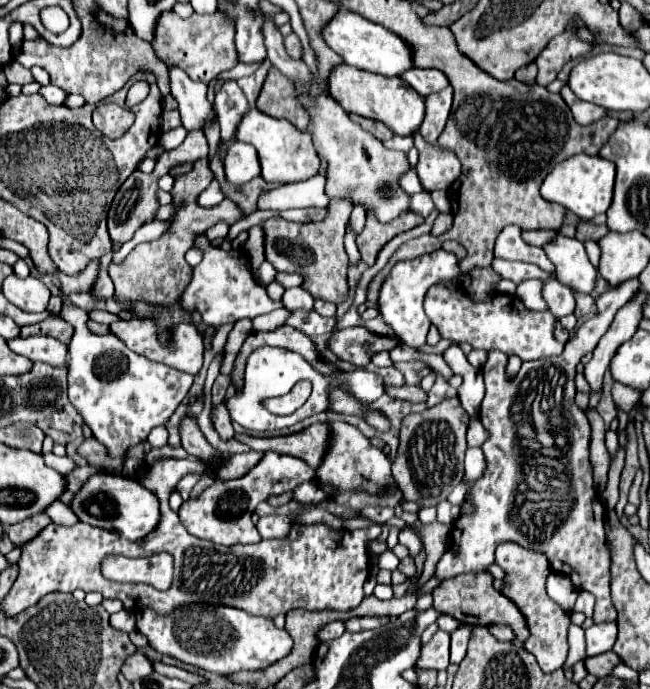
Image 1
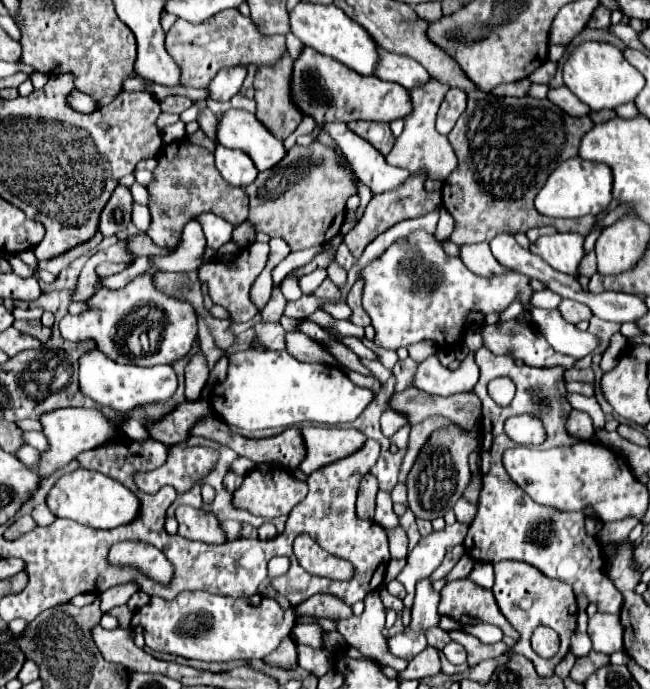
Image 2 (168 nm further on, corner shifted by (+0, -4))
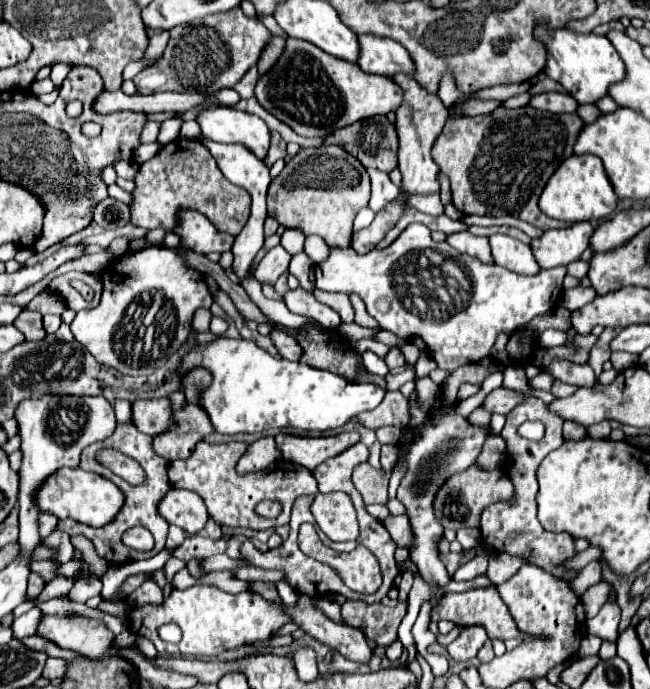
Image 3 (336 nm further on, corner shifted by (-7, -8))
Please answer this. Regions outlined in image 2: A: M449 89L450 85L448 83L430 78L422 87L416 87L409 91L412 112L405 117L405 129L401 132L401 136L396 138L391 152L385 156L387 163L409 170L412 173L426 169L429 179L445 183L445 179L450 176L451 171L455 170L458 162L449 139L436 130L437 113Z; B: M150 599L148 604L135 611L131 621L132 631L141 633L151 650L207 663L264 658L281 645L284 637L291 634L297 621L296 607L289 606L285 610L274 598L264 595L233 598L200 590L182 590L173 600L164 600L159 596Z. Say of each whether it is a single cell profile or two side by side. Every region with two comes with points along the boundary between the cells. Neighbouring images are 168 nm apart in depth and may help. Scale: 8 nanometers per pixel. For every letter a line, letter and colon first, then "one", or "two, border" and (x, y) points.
A: one
B: one

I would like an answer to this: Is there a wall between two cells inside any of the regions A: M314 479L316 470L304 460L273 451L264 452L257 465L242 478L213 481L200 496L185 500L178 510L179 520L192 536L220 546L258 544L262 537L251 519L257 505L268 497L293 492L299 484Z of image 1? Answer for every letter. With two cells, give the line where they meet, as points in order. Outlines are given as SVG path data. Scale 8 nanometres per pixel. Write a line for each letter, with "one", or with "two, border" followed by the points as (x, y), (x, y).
A: one

